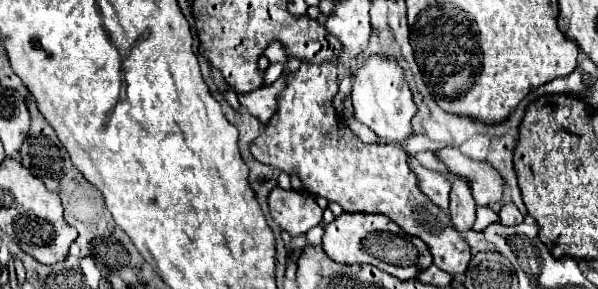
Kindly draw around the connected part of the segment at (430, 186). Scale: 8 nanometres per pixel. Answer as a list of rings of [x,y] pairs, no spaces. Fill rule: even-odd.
[[[411,157],[409,163],[411,163],[413,171],[415,171],[417,177],[419,177],[419,187],[421,187],[421,191],[423,191],[435,205],[439,205],[443,211],[449,211],[447,207],[449,207],[451,181],[445,179],[445,177],[441,177],[441,175],[435,173],[435,171],[429,171],[429,169],[419,167],[419,163],[415,161],[415,157]]]

